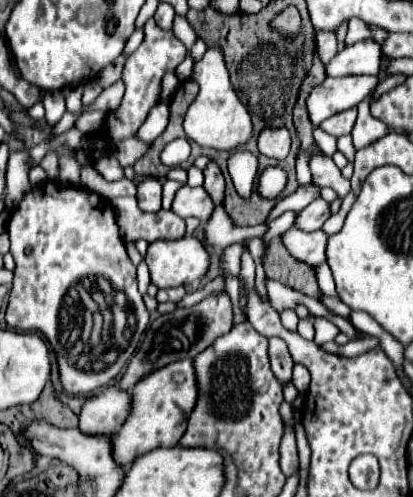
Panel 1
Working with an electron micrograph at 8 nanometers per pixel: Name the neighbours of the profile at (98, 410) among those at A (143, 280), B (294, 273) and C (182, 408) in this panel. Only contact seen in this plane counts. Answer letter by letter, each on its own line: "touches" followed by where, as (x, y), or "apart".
A: apart
B: apart
C: touches (128, 415)

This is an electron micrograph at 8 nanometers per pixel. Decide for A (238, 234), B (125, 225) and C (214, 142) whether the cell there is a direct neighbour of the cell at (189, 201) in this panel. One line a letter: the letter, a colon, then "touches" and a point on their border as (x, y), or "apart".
A: touches (210, 216)
B: touches (178, 215)
C: apart

